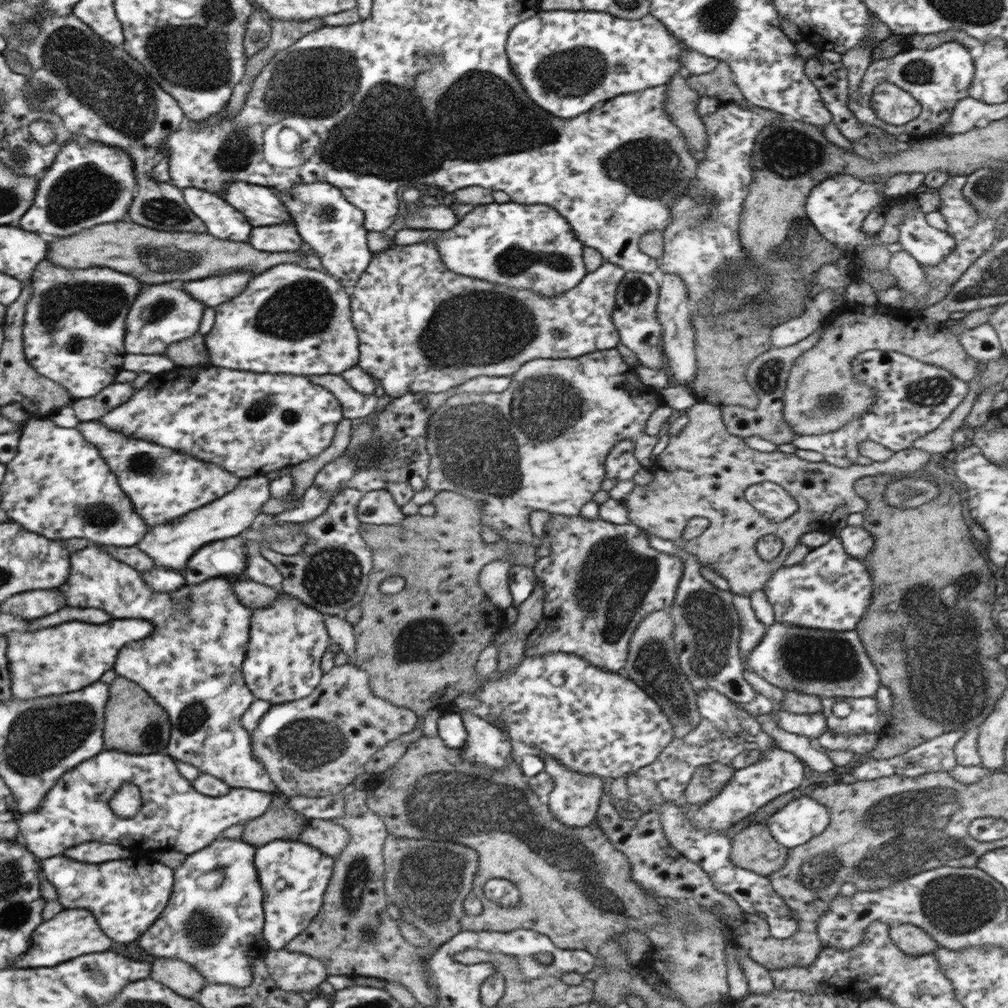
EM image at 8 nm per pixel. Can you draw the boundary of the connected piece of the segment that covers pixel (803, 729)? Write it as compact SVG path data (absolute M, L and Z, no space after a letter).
M780 711L777 715L780 727L786 732L792 732L792 734L802 734L806 738L812 738L816 740L819 736L822 736L827 727L827 719L823 712L816 712L815 714L789 714L785 711Z

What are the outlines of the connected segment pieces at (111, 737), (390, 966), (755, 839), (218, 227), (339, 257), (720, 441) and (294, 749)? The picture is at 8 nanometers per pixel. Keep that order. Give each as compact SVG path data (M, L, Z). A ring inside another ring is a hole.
M118 676L109 684L109 699L105 706L103 727L104 749L136 754L160 753L167 748L173 728L167 710L164 710L148 691L138 686L138 683Z
M356 789L346 795L344 816L332 818L350 833L350 842L344 846L340 855L334 856L334 874L324 892L324 902L320 912L314 916L310 926L302 930L285 948L292 952L305 954L320 959L326 965L326 973L334 976L379 978L385 982L399 982L404 985L417 1000L418 1005L432 1006L436 1004L437 993L424 982L424 971L420 965L417 947L410 944L400 933L400 927L388 913L390 898L385 891L385 840L388 836L385 822L367 805L366 789Z
M754 823L731 838L731 862L746 870L770 875L785 865L789 848L761 834L762 823Z
M188 187L183 189L183 197L190 210L206 223L208 234L221 240L246 243L253 226L242 212L235 210L220 195Z
M300 182L290 190L275 193L278 193L282 205L286 205L286 209L290 211L301 240L310 245L311 252L318 256L326 272L350 291L373 257L373 252L367 246L369 231L365 227L364 212L348 202L342 192L328 182Z
M699 400L694 406L685 410L689 422L676 436L670 437L667 447L659 454L658 460L652 468L654 478L646 486L636 485L622 502L628 508L630 523L644 529L647 534L652 532L661 539L671 540L672 543L688 549L690 553L694 553L698 557L701 569L709 566L711 570L720 573L723 578L728 580L730 592L744 597L750 597L753 593L763 591L765 583L772 578L774 570L782 568L785 558L799 545L800 536L810 531L820 531L822 524L832 520L832 513L836 511L836 508L846 507L850 514L862 513L867 509L868 502L854 491L856 480L864 478L864 476L876 476L876 474L908 476L926 465L931 455L924 450L910 447L895 452L892 457L882 462L872 461L872 464L869 465L853 464L842 468L826 461L809 462L794 453L787 454L778 450L761 452L750 448L742 437L734 436L727 431L722 420L721 409L722 407L719 405ZM766 481L782 486L798 503L798 510L782 522L769 521L765 515L744 499L744 491L748 486ZM694 516L707 518L709 526L698 538L684 542L683 530ZM766 534L774 534L783 542L782 550L773 561L764 561L757 553L756 543ZM712 550L718 552L718 558L712 558Z
M348 662L323 673L320 684L307 697L270 706L258 727L250 731L250 734L256 758L260 758L267 767L267 773L271 775L278 792L287 797L325 797L340 793L354 778L364 774L367 762L376 751L416 729L417 717L413 710L398 707L387 699L372 694L368 673L364 668ZM284 769L290 770L292 778L283 776Z

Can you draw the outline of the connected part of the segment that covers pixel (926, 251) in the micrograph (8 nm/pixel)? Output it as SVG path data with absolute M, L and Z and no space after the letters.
M918 206L904 210L904 222L900 222L898 245L904 247L923 266L936 266L956 248L955 239L945 231L933 228Z

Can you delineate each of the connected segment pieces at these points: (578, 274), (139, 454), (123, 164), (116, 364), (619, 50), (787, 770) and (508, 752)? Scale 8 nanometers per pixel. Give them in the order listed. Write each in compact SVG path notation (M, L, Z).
M508 201L506 203L492 203L486 204L482 206L474 206L471 212L468 212L462 219L458 220L457 223L449 228L446 231L436 231L434 229L403 229L397 233L392 234L394 239L394 243L396 245L412 245L412 244L421 244L422 242L429 242L429 240L433 240L433 242L437 242L436 247L438 247L438 251L440 251L440 259L450 271L454 271L456 274L470 276L494 283L498 283L500 285L506 285L508 287L514 287L516 289L528 289L532 290L534 293L538 293L538 295L544 295L544 297L556 297L578 285L582 278L586 276L587 270L583 260L583 248L582 245L575 236L573 229L568 224L568 221L565 218L560 216L560 213L556 208L552 208L552 206L548 205L523 205L517 202Z
M98 420L80 421L76 429L84 430L84 434L92 438L92 443L100 446L104 454L108 454L104 461L112 462L111 469L120 474L119 485L124 486L123 491L128 494L128 498L132 498L135 510L152 528L211 504L240 485L241 478L238 475L216 463L204 462L194 455L170 450L146 440L122 438L122 434L106 430L106 426Z
M77 136L70 143L64 144L56 156L56 161L40 176L36 198L31 208L24 213L19 227L32 233L50 234L56 237L68 237L78 234L82 230L116 222L126 212L132 192L136 188L136 180L132 174L132 160L124 148L100 142L84 142L84 138Z
M46 259L39 263L29 282L32 283L32 310L28 310L28 330L24 330L24 334L28 334L28 354L32 354L32 362L36 362L40 375L66 387L76 399L90 398L114 383L126 361L127 316L144 284L135 275L111 267L68 270Z
M586 10L538 11L532 17L516 23L507 38L505 49L511 68L532 102L551 116L563 120L588 113L598 104L620 94L668 84L674 73L684 72L680 57L689 50L650 13L636 20L628 20L605 12Z
M779 749L762 752L763 759L748 765L746 768L735 769L726 784L708 802L691 805L689 800L678 800L680 807L686 809L686 817L696 823L698 829L714 829L718 833L726 834L727 828L734 823L755 814L758 808L768 804L772 799L798 788L806 776L807 767L796 755Z
M463 712L460 716L468 731L468 742L460 746L460 755L472 765L484 765L484 768L494 770L508 767L514 757L508 735L471 712Z

